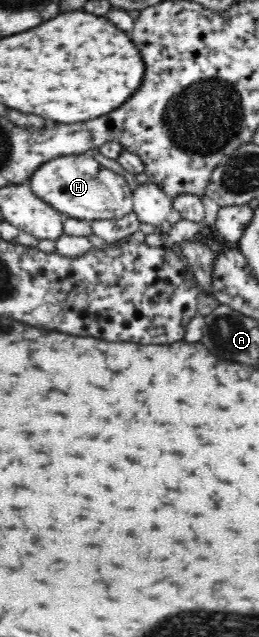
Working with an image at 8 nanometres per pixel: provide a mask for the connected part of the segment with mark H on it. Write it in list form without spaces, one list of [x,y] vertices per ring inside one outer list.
[[[87,152],[46,161],[34,171],[27,183],[36,196],[65,217],[88,221],[122,219],[133,211],[133,192],[126,179],[112,170],[102,168]]]

